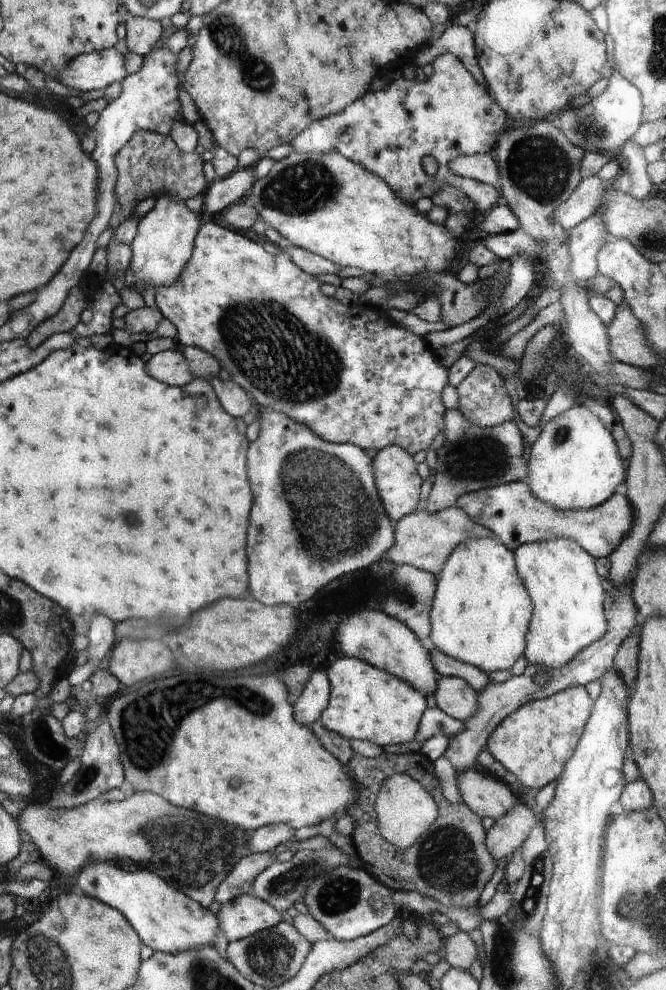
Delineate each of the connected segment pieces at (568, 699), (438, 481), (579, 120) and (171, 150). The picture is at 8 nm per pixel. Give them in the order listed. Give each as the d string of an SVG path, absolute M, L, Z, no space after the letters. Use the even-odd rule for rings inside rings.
M572 685L548 698L527 702L502 720L485 745L526 788L539 791L561 775L583 733L593 703L584 685Z
M448 409L444 419L444 444L436 449L437 462L432 489L426 500L427 511L435 513L454 507L460 495L488 487L526 481L529 464L524 459L524 439L515 422L506 421L488 428L472 424L458 409Z
M614 69L606 89L600 96L593 98L580 109L570 105L560 114L554 115L553 120L564 136L568 137L571 143L583 148L585 152L601 152L613 157L638 130L643 120L642 111L640 91Z
M136 131L128 144L115 156L115 164L120 165L115 199L123 220L133 215L137 204L144 198L158 199L170 195L184 202L198 194L206 194L211 184L204 177L204 160L201 155L196 151L182 152L170 135L162 136L152 131Z

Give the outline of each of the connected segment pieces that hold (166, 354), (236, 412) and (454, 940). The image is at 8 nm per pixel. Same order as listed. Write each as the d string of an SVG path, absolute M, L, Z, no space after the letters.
M180 349L159 352L146 364L149 375L173 387L183 387L193 379L186 357Z
M218 375L210 377L209 381L222 408L228 414L240 418L248 414L252 406L251 397L240 385L236 385L232 380L223 381Z
M457 931L443 938L441 955L450 967L468 971L477 958L476 945L468 933Z

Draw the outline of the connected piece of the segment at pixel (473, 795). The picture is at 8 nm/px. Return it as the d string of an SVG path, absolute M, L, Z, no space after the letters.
M475 762L474 766L468 767L461 773L456 774L457 786L462 797L464 804L470 808L472 812L475 812L479 817L484 818L488 816L494 820L498 820L503 814L507 812L517 803L517 800L512 795L508 785L504 782L489 776L482 772Z

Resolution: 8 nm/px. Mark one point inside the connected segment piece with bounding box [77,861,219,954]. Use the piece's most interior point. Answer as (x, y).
(167, 920)

